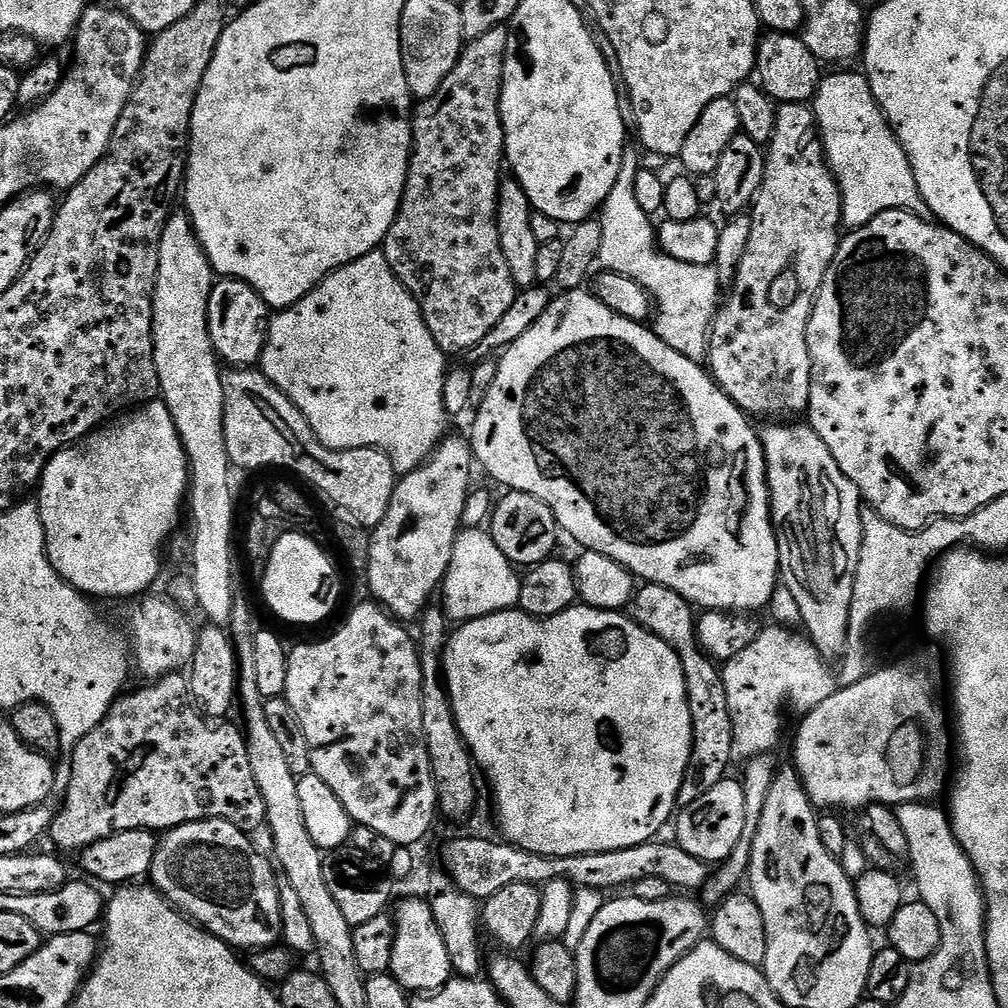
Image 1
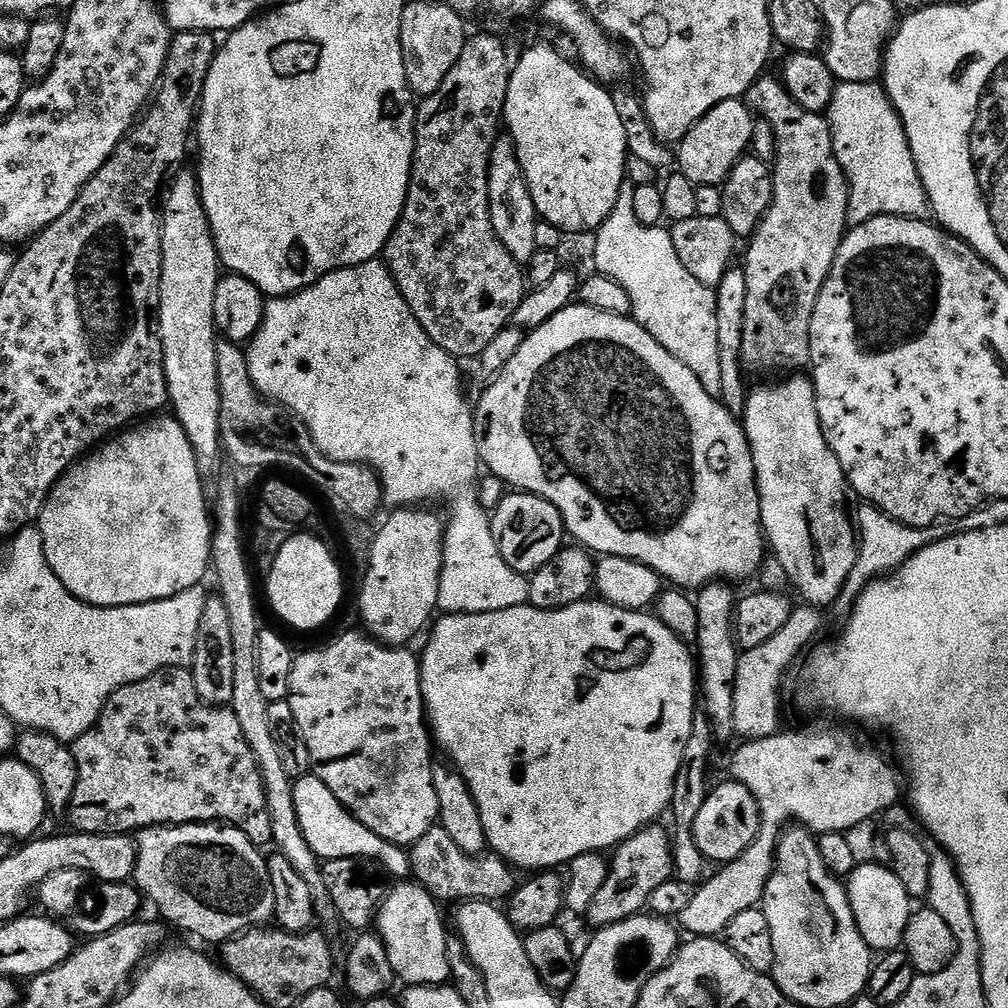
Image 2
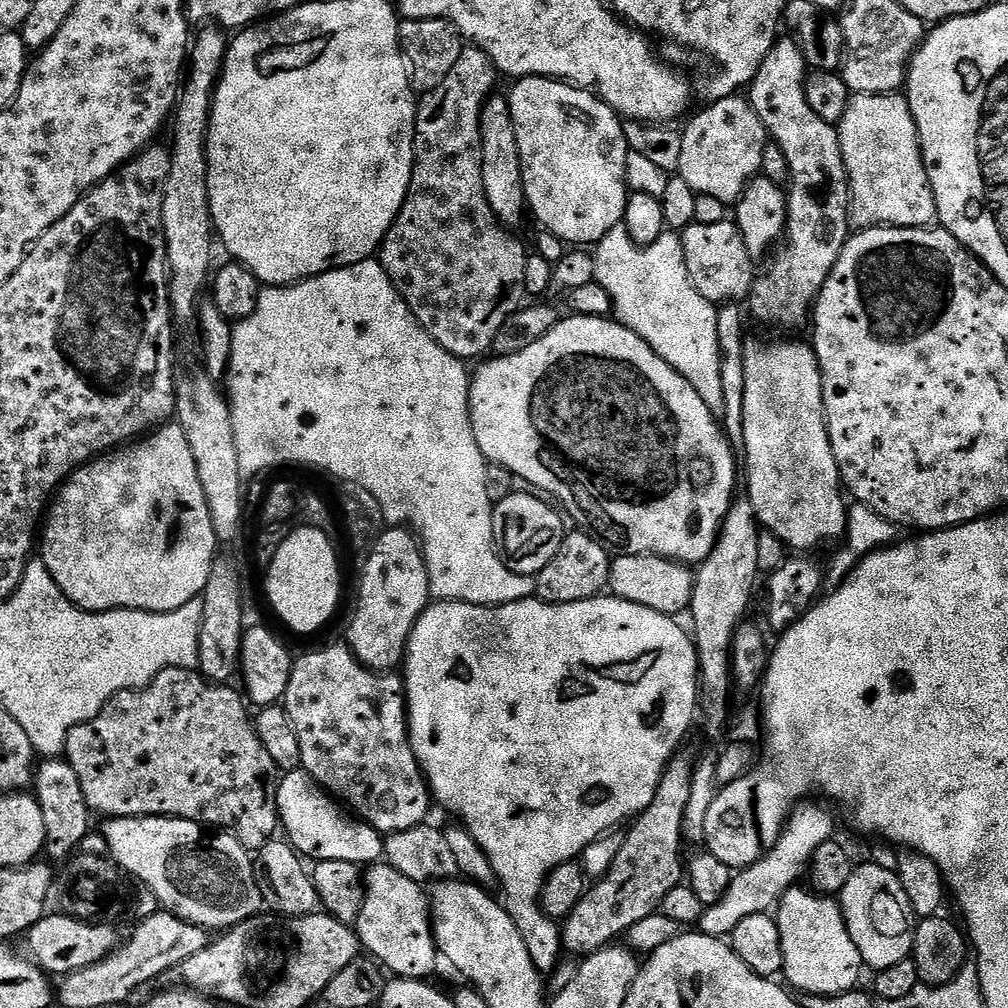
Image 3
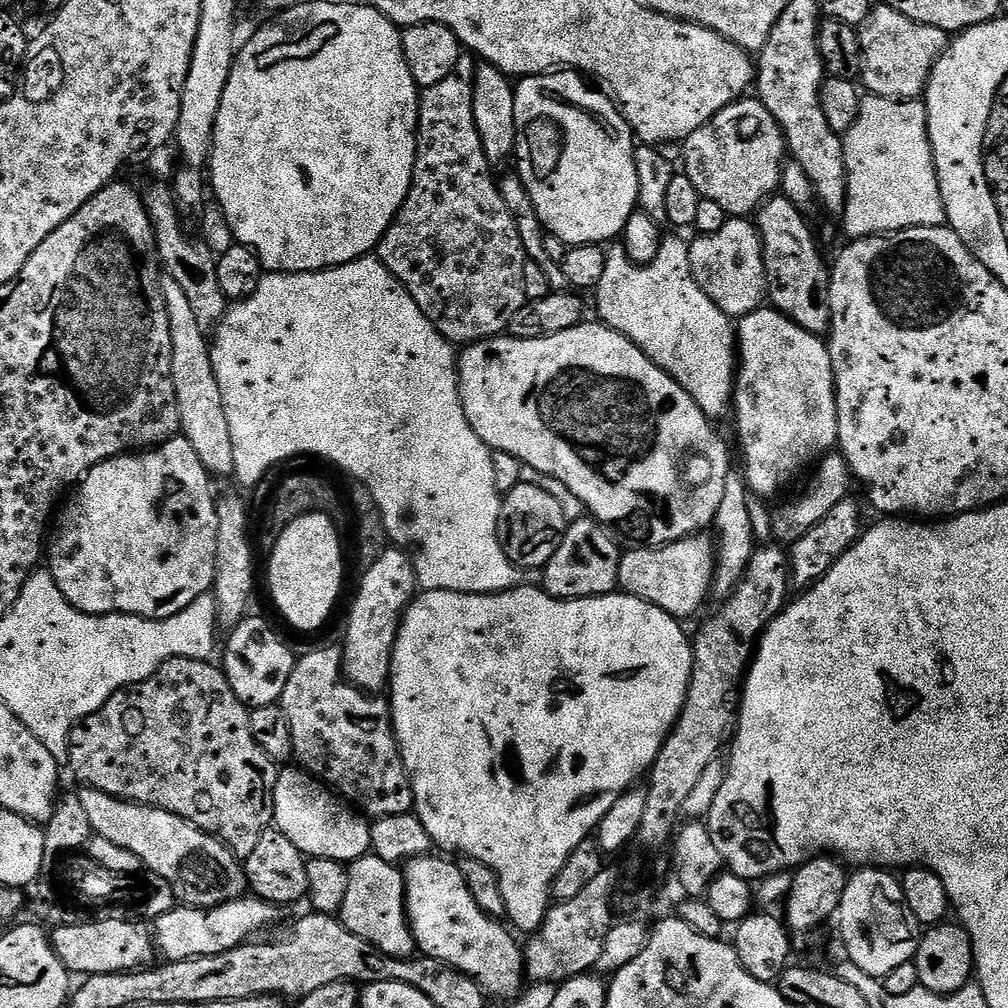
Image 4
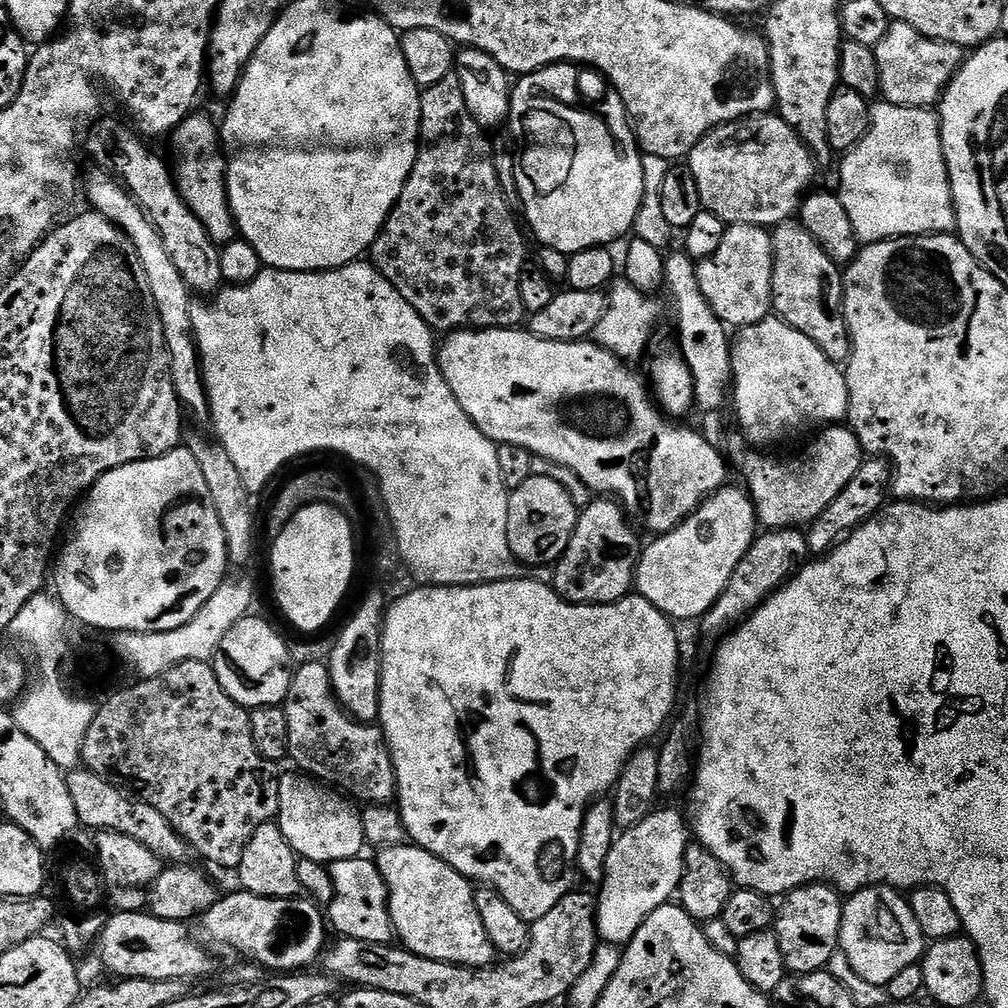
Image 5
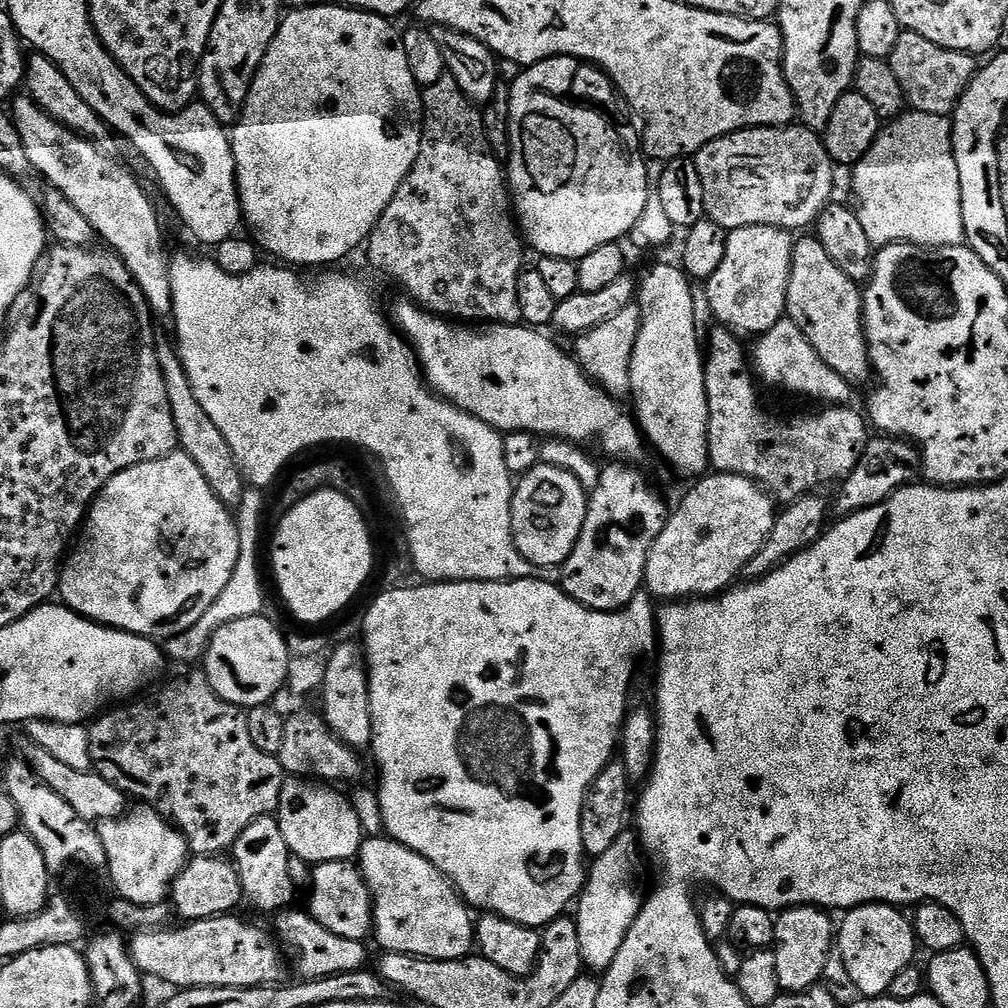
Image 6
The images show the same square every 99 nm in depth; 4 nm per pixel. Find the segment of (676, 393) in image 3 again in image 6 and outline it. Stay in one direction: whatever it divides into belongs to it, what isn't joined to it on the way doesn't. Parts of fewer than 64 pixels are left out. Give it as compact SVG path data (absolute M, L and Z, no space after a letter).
M404 298L390 316L404 339L412 345L428 387L455 408L461 408L501 433L545 432L545 437L567 440L577 446L600 443L608 458L623 458L628 462L636 462L640 451L646 448L646 440L635 419L631 415L624 416L623 410L616 405L619 403L603 388L594 386L579 363L569 353L568 357L560 352L554 341L543 336L543 331L531 326L487 322L469 326L441 318L408 298Z

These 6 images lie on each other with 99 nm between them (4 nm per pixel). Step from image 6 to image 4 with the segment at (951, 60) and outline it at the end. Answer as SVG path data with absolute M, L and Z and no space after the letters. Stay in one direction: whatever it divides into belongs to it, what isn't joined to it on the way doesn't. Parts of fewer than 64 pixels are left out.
M882 2L873 7L859 33L864 55L864 65L860 68L863 87L868 87L867 91L873 96L891 100L921 99L938 58L950 43L949 33L938 30L938 26L914 22L914 18L906 18L906 14L898 14L898 10Z

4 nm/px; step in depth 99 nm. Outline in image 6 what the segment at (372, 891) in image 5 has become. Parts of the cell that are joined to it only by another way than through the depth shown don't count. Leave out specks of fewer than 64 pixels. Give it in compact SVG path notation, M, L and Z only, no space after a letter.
M347 860L326 861L323 864L315 865L312 869L312 883L310 893L312 897L306 905L311 916L321 923L326 930L332 934L340 935L342 938L367 941L373 935L372 931L372 895L366 886L364 876L355 863Z

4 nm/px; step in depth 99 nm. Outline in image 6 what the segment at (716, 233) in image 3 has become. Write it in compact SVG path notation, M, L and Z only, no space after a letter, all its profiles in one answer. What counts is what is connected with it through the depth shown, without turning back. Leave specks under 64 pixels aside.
M746 226L728 232L726 254L718 265L718 270L706 281L706 299L711 315L717 316L723 327L745 337L759 337L768 332L779 320L786 316L786 286L792 269L792 245L794 236L789 229L774 226Z

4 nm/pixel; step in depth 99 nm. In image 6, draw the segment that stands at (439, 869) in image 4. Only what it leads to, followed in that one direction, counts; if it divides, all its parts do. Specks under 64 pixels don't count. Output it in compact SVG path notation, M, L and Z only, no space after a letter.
M369 836L358 855L358 867L372 895L372 931L384 952L401 952L407 956L425 956L431 960L460 960L473 951L476 939L474 916L451 880L442 875L422 854L402 846L397 840Z

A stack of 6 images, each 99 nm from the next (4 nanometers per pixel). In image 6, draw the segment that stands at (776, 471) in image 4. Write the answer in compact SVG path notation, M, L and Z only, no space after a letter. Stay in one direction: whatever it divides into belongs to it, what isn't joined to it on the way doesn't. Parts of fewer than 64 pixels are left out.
M787 318L779 320L775 326L766 333L763 333L755 341L756 349L751 349L750 364L755 375L761 381L764 380L772 388L781 388L784 392L793 392L796 396L809 396L812 400L824 400L828 406L844 406L854 392L853 385L847 384L818 354L814 354L814 346L806 342L802 330L794 326L794 322Z

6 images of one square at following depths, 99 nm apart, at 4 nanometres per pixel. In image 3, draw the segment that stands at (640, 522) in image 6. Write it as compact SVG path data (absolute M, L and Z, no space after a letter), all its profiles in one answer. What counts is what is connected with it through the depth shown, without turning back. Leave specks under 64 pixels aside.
M583 530L572 531L565 535L558 554L554 554L545 568L536 573L535 599L548 604L569 604L594 598L608 588L613 561L613 557L608 556L609 549L597 537Z

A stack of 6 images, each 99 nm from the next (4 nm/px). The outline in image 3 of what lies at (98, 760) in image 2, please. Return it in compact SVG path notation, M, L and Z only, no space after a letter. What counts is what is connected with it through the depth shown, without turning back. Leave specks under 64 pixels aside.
M167 668L162 670L145 688L131 688L129 692L120 692L110 698L108 705L103 708L90 722L74 726L70 730L68 741L64 744L66 759L72 764L81 782L82 793L93 813L101 812L101 817L113 816L175 816L182 820L192 820L201 826L211 826L216 830L230 830L246 846L246 850L253 854L259 853L262 846L277 835L276 828L281 823L279 810L276 808L276 789L278 783L278 769L274 758L266 751L266 746L256 733L253 713L248 713L249 705L245 697L232 689L228 684L213 684L196 668Z

